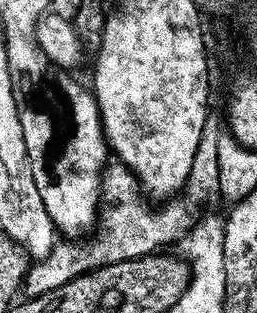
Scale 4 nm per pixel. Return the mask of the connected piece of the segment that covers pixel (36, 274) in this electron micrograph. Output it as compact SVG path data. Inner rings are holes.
M112 161L107 164L102 180L102 195L106 202L98 219L98 226L91 232L92 239L83 241L60 241L46 258L33 262L24 277L22 291L25 296L48 295L54 289L66 285L71 279L95 271L111 263L139 261L143 255L159 252L167 243L183 240L194 219L180 201L168 201L155 211L153 204L142 194L142 188L135 175L125 163Z

